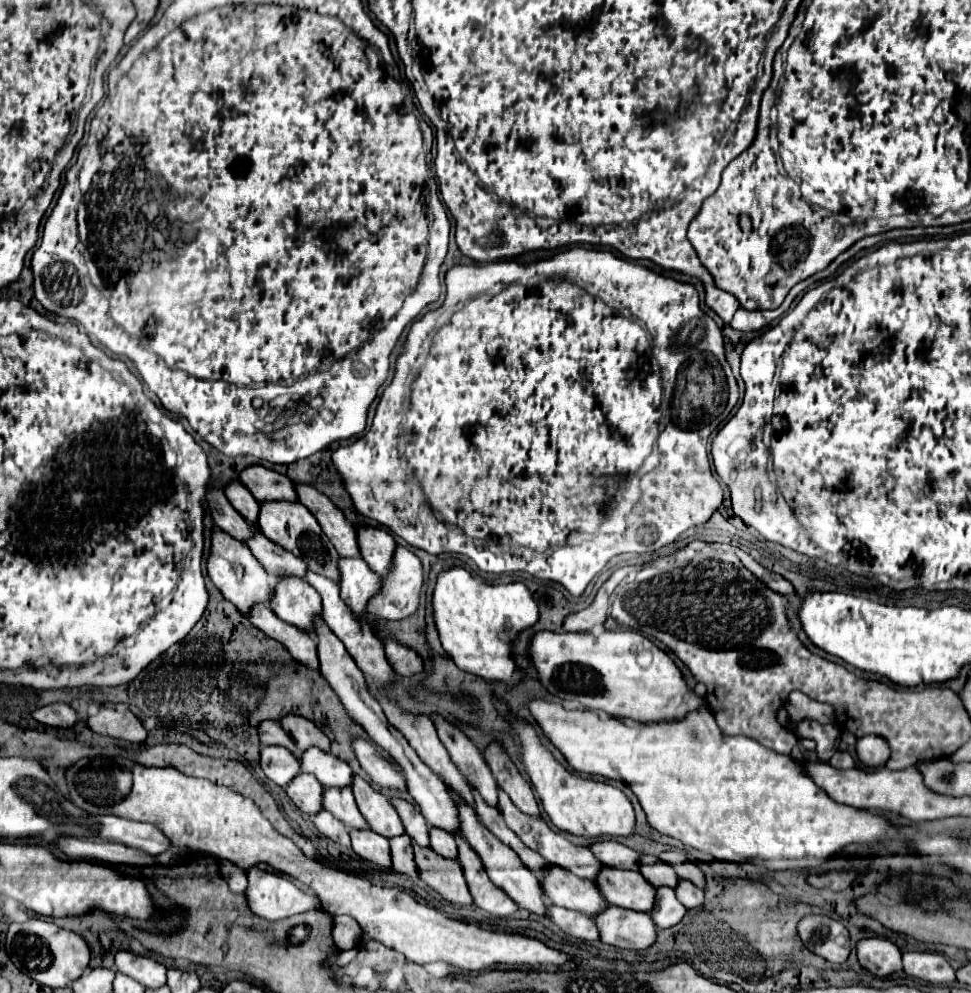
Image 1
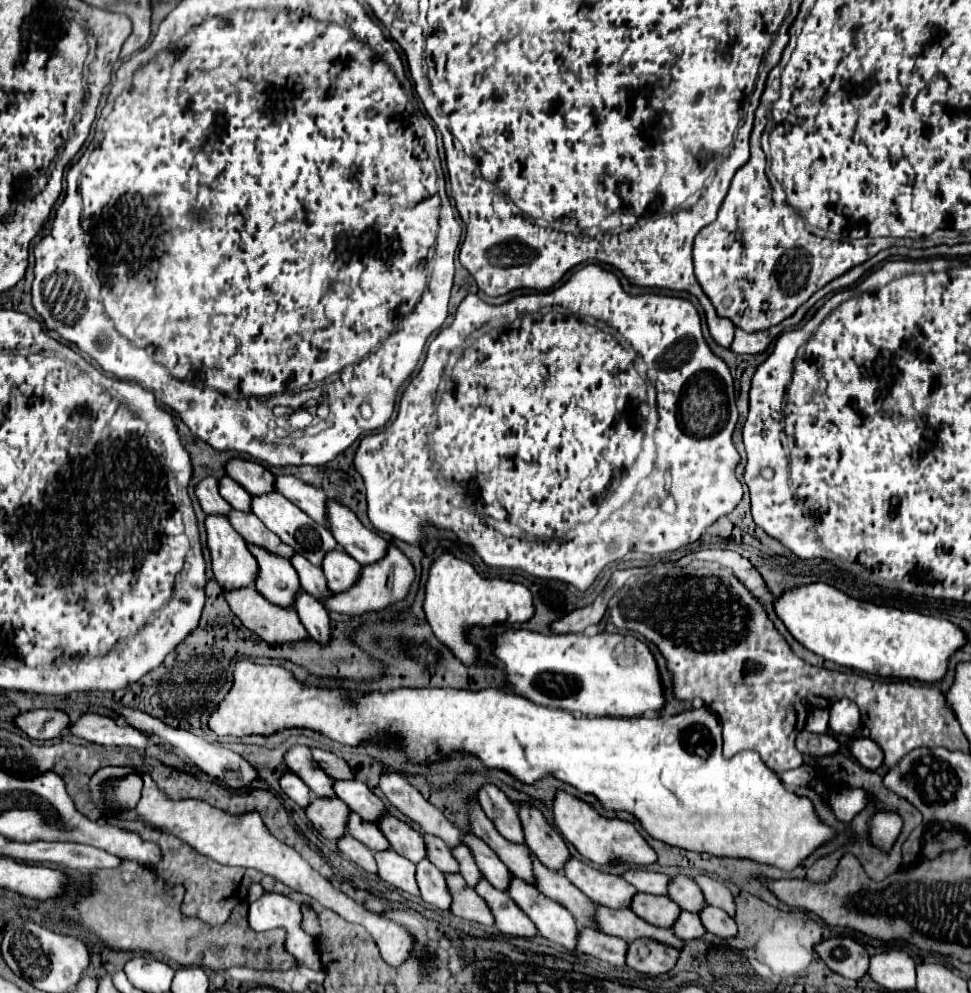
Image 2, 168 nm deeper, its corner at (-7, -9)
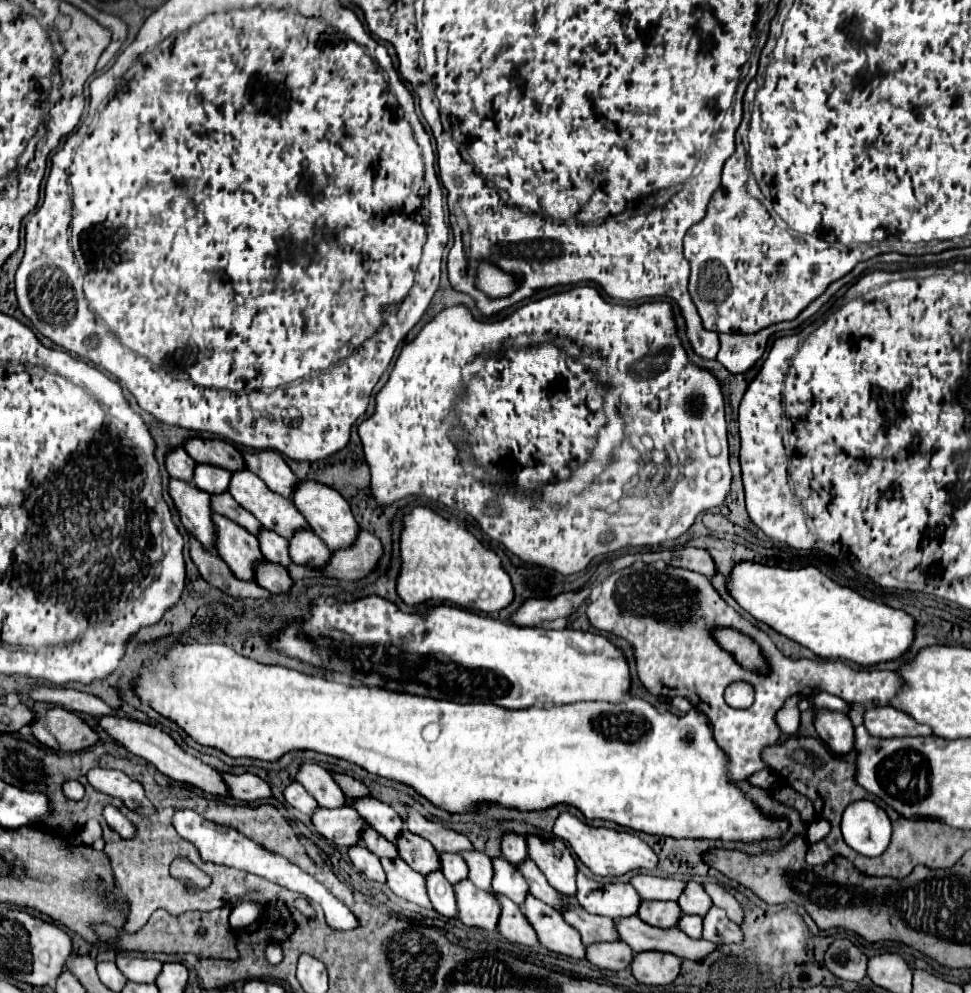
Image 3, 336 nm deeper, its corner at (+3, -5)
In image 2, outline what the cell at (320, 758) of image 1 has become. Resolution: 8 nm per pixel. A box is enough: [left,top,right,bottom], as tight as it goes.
[334,780,386,822]

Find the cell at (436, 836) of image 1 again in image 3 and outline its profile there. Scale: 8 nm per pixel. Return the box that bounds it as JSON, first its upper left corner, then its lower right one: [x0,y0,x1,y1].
[462,852,494,890]

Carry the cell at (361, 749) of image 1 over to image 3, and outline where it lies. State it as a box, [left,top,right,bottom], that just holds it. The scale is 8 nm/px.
[406,808,474,852]

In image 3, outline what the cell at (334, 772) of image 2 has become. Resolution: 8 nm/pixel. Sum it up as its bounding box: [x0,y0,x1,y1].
[334,774,370,800]

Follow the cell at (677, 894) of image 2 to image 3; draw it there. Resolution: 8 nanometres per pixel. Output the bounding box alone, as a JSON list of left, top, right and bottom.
[678,882,712,916]

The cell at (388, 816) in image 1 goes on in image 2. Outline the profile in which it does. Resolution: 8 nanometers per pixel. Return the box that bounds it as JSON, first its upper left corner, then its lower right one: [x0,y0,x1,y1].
[376,814,426,862]

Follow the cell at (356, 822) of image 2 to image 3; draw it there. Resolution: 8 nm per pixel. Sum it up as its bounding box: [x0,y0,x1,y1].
[362,830,398,858]

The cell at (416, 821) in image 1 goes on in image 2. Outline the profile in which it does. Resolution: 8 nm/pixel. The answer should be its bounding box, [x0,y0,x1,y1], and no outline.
[422,834,458,872]

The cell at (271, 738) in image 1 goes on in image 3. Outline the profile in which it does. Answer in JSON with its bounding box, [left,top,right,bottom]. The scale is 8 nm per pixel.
[296,764,346,808]

